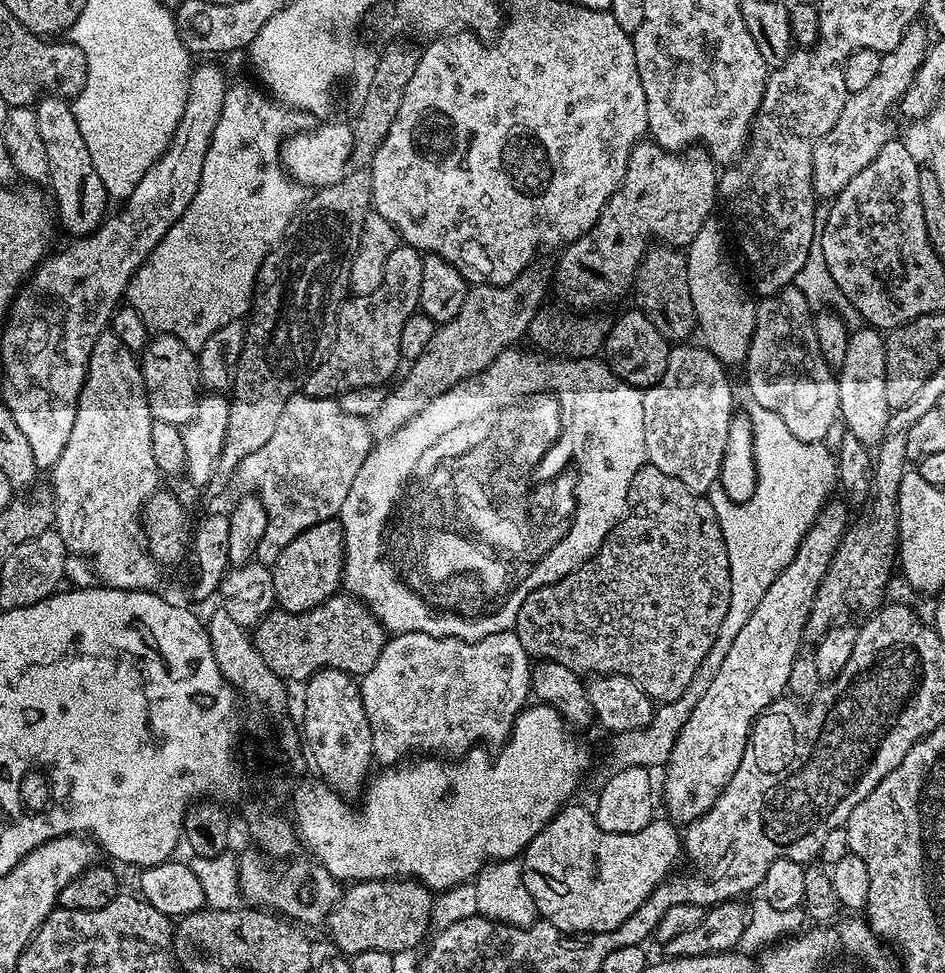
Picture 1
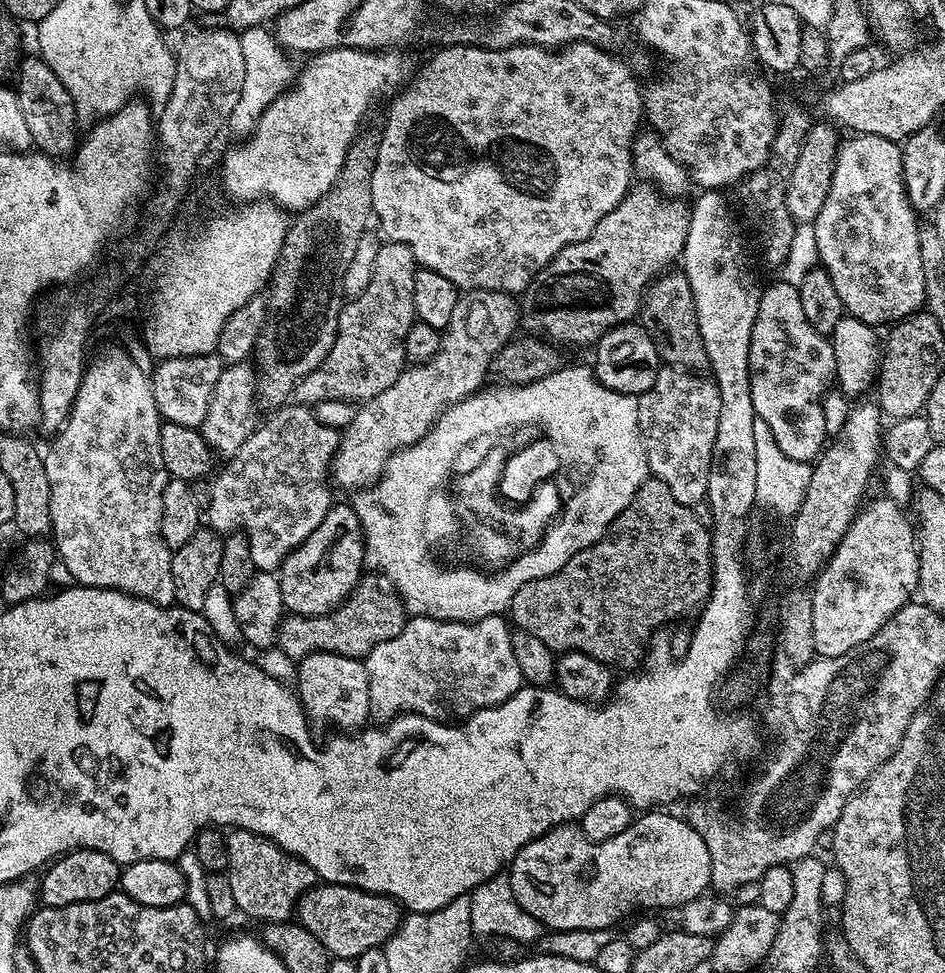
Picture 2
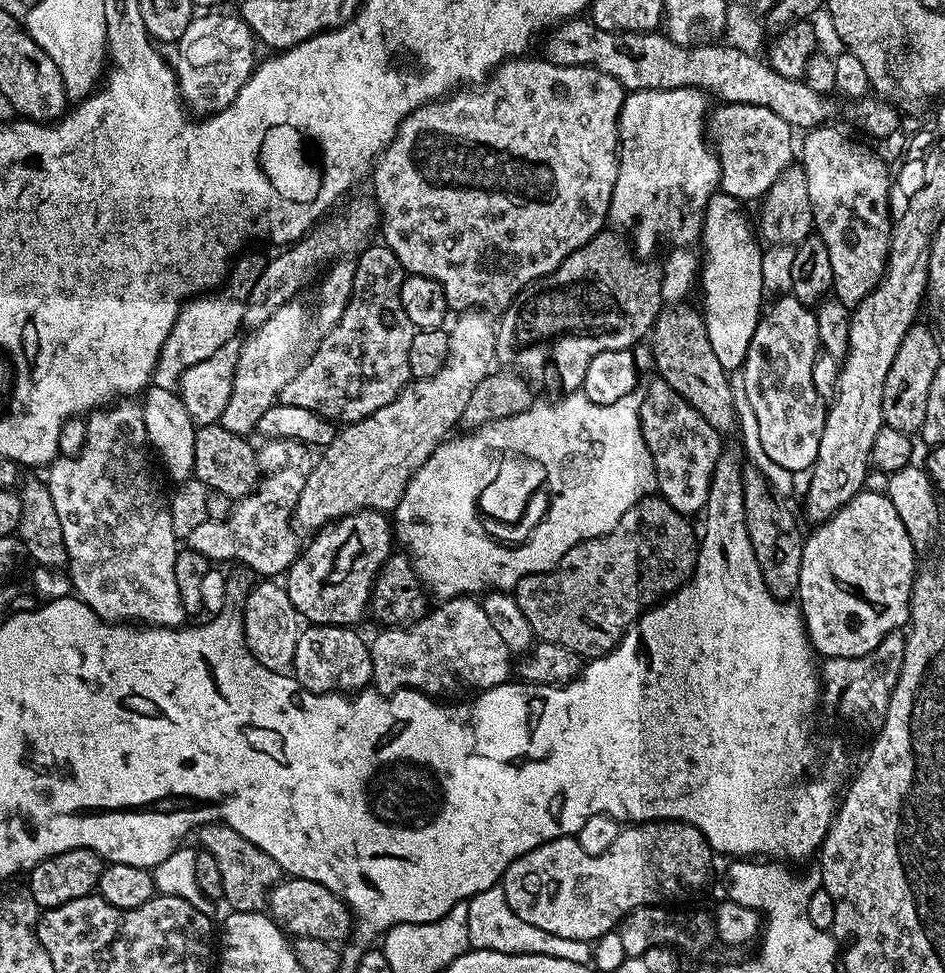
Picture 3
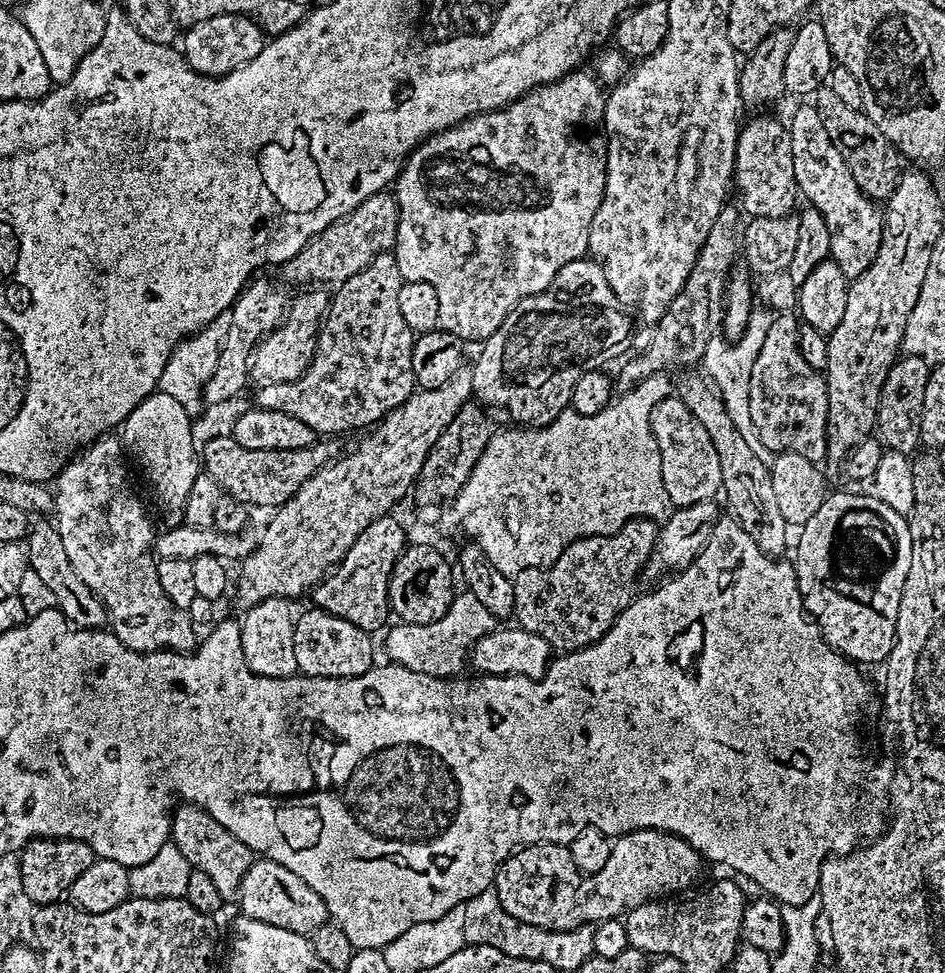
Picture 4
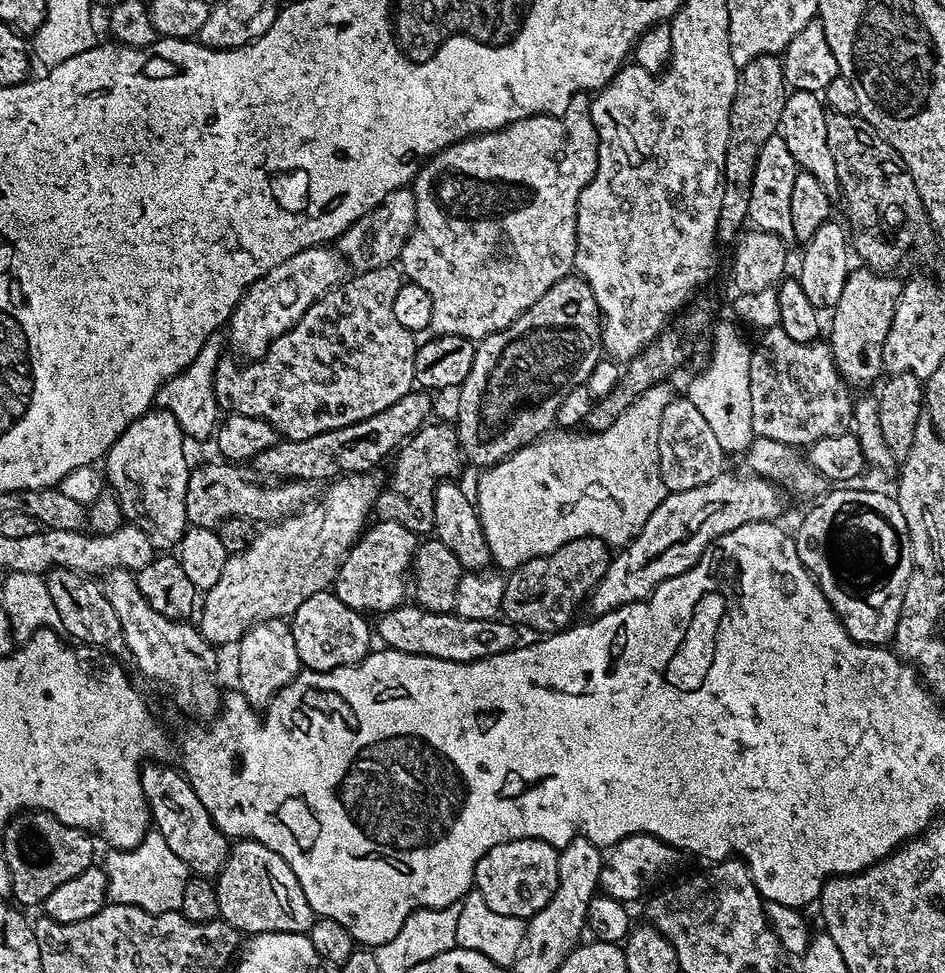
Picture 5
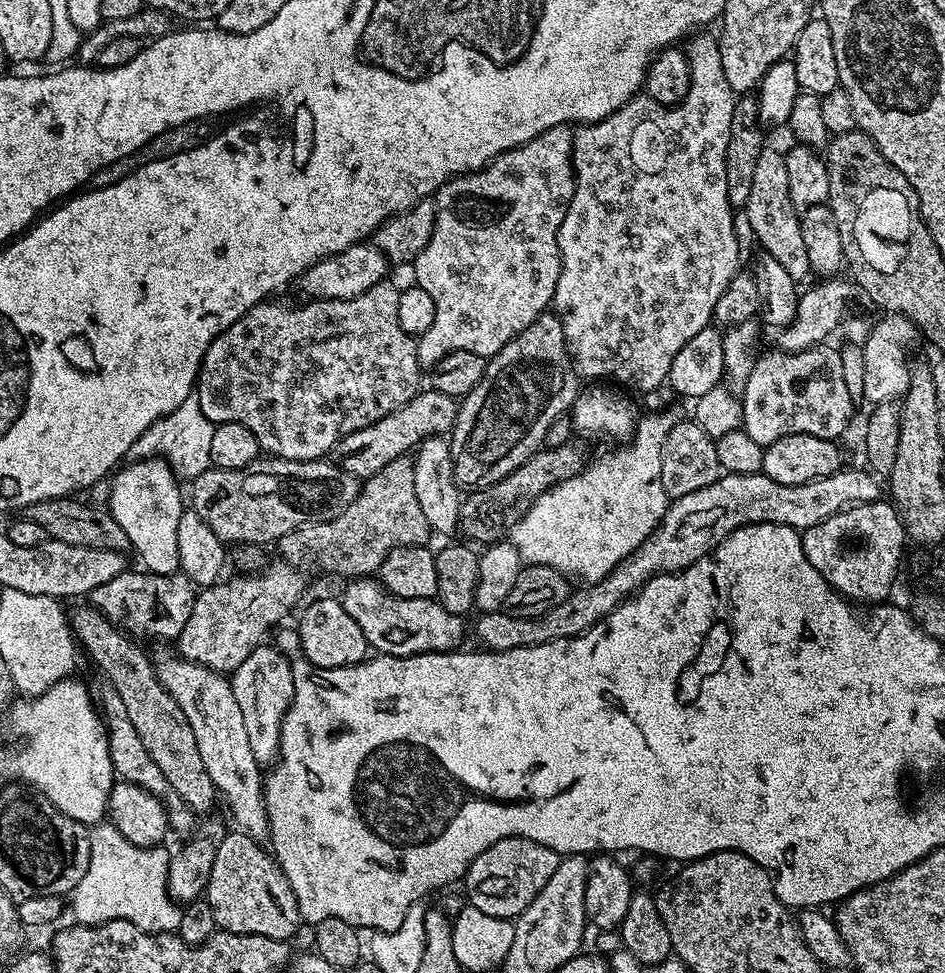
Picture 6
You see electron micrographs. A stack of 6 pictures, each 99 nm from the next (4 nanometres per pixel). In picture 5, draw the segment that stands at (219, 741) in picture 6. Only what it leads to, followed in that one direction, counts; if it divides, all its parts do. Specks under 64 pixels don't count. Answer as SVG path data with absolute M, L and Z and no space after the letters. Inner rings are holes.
M131 572L107 573L102 580L102 589L118 614L127 655L140 667L141 674L165 684L182 711L203 722L211 721L222 707L222 688L212 677L217 649L208 643L199 627L192 622L171 620L158 614L158 610L154 610L138 590L136 577Z

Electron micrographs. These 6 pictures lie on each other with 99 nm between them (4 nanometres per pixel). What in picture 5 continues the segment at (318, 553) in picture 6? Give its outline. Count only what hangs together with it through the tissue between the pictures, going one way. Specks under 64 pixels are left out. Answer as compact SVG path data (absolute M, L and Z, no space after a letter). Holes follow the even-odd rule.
M425 423L419 431L413 433L406 443L395 453L396 465L392 468L388 480L381 487L376 500L375 515L381 520L393 520L406 530L417 534L431 533L434 529L434 494L441 482L447 481L462 465L460 443L456 429L451 423Z

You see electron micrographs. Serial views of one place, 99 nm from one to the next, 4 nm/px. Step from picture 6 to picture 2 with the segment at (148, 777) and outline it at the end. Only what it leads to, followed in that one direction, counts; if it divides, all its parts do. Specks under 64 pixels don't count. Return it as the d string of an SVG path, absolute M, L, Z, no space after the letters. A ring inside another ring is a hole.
M244 828L225 835L227 866L224 871L232 892L235 909L263 923L285 923L295 913L297 901L315 887L318 877L308 863L289 856L271 840Z

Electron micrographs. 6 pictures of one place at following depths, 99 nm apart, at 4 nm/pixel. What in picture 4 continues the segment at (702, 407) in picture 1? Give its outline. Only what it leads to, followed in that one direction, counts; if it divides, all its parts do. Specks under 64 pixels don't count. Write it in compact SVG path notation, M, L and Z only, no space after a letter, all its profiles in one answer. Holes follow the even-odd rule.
M675 395L651 405L651 410L650 426L662 458L662 486L666 486L669 505L685 508L713 499L721 491L722 466L718 466L714 442L710 442L710 434L706 434L702 422L698 422L698 418L694 418L694 414L690 414L687 406Z

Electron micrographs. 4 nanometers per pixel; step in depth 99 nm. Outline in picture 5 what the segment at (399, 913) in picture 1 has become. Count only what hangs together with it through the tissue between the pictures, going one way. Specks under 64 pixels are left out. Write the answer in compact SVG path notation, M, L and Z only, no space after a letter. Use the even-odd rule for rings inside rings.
M237 839L235 843L228 849L228 857L226 858L223 868L214 880L216 893L218 894L218 910L220 911L219 919L225 920L228 925L235 928L241 934L255 934L257 932L302 932L311 933L314 923L314 913L310 902L306 902L306 894L302 894L302 882L298 882L298 878L294 878L294 870L290 870L290 866L286 866L286 862L278 855L274 854L274 850L270 850L266 846L262 846L262 842L257 840Z

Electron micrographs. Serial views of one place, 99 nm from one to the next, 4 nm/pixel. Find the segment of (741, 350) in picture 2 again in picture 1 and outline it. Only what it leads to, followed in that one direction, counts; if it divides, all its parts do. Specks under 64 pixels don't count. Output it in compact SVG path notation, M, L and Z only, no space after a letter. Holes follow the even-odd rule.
M704 224L686 248L690 298L694 302L699 335L704 335L703 343L708 351L725 366L743 365L748 359L748 347L756 325L756 304L748 297L746 284L744 289L739 274L732 269L724 249L724 236L714 224Z

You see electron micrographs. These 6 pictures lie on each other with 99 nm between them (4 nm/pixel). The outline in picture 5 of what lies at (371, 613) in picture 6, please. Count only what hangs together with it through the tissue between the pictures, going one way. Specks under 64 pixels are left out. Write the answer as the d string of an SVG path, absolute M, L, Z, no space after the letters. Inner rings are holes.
M401 606L383 613L379 617L380 632L378 628L378 636L384 639L383 643L387 647L398 650L399 652L409 652L415 656L433 656L434 658L442 658L450 662L462 662L469 664L475 660L485 660L496 654L509 652L510 649L517 647L516 632L517 625L508 623L503 618L494 620L471 620L470 618L462 618L452 612L428 612L425 608L419 606Z

